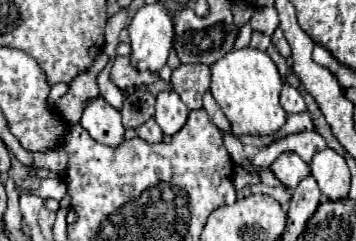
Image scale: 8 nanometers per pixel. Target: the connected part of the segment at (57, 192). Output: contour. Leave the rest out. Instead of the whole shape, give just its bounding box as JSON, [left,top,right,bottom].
[19,179,67,201]

